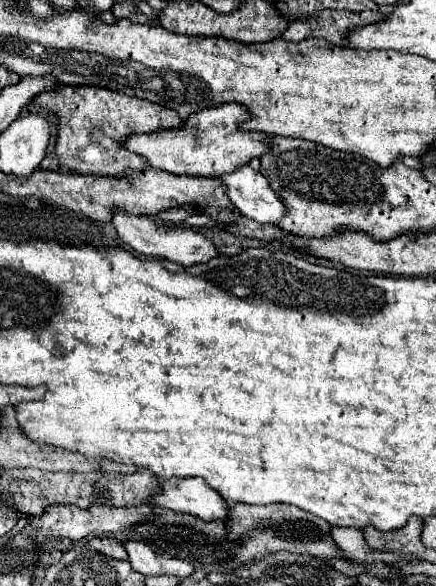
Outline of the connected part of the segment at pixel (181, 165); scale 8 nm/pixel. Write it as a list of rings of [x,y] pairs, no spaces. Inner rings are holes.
[[[221,104],[209,110],[199,110],[193,118],[187,118],[181,128],[149,132],[149,134],[131,134],[125,138],[123,146],[129,152],[135,152],[147,160],[149,166],[157,170],[165,170],[171,174],[183,176],[205,176],[219,178],[227,172],[233,172],[237,166],[247,164],[251,158],[259,158],[265,152],[265,136],[263,132],[243,132],[239,128],[241,122],[249,118],[245,106],[239,104]]]

